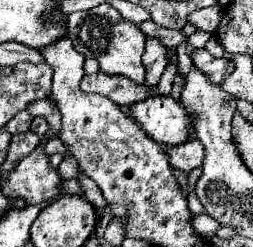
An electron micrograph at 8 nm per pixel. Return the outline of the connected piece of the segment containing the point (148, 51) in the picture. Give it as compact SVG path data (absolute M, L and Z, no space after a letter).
M149 38L145 44L143 62L147 68L147 80L145 86L155 86L167 66L167 46L161 42L161 38Z

